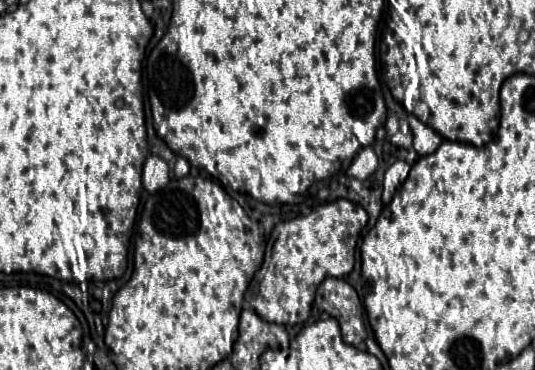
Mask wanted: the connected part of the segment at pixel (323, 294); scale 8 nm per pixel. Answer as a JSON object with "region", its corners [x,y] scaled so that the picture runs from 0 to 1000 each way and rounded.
{"region":[[[606,754],[606,765],[598,765],[591,786],[591,830],[609,841],[636,873],[639,911],[647,927],[673,932],[684,916],[680,830],[665,781],[643,754]]]}

